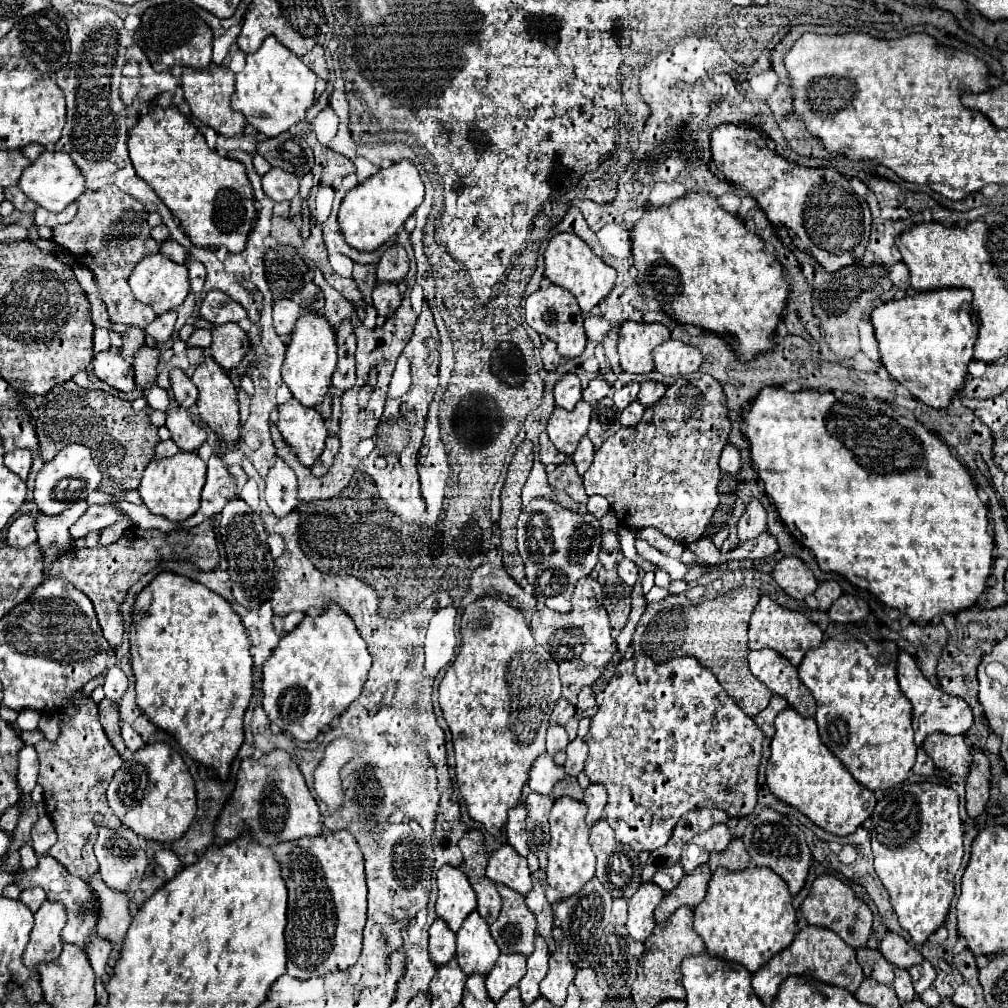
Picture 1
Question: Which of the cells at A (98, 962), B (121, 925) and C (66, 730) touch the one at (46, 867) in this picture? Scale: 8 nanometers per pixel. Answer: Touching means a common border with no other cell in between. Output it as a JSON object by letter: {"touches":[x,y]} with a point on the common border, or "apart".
{"A":{"touches":[90,940]},"B":{"touches":[98,903]},"C":{"touches":[65,867]}}

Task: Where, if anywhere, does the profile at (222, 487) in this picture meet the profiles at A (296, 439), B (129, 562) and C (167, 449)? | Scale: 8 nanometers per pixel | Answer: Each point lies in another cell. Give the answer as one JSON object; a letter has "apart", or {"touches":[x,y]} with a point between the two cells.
{"A":"apart","B":{"touches":[196,525]},"C":"apart"}

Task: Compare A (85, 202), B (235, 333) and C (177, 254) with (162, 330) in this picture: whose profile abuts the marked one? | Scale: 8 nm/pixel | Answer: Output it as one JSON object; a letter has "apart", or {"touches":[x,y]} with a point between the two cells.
{"A":{"touches":[150,322]},"B":"apart","C":"apart"}

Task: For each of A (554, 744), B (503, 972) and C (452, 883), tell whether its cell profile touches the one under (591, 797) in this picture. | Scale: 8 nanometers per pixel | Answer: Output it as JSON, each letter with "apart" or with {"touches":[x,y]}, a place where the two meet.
{"A":"apart","B":"apart","C":"apart"}

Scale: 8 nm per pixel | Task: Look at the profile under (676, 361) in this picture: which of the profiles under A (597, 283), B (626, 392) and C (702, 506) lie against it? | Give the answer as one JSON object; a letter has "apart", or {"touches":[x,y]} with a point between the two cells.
{"A":"apart","B":"apart","C":{"touches":[686,375]}}

